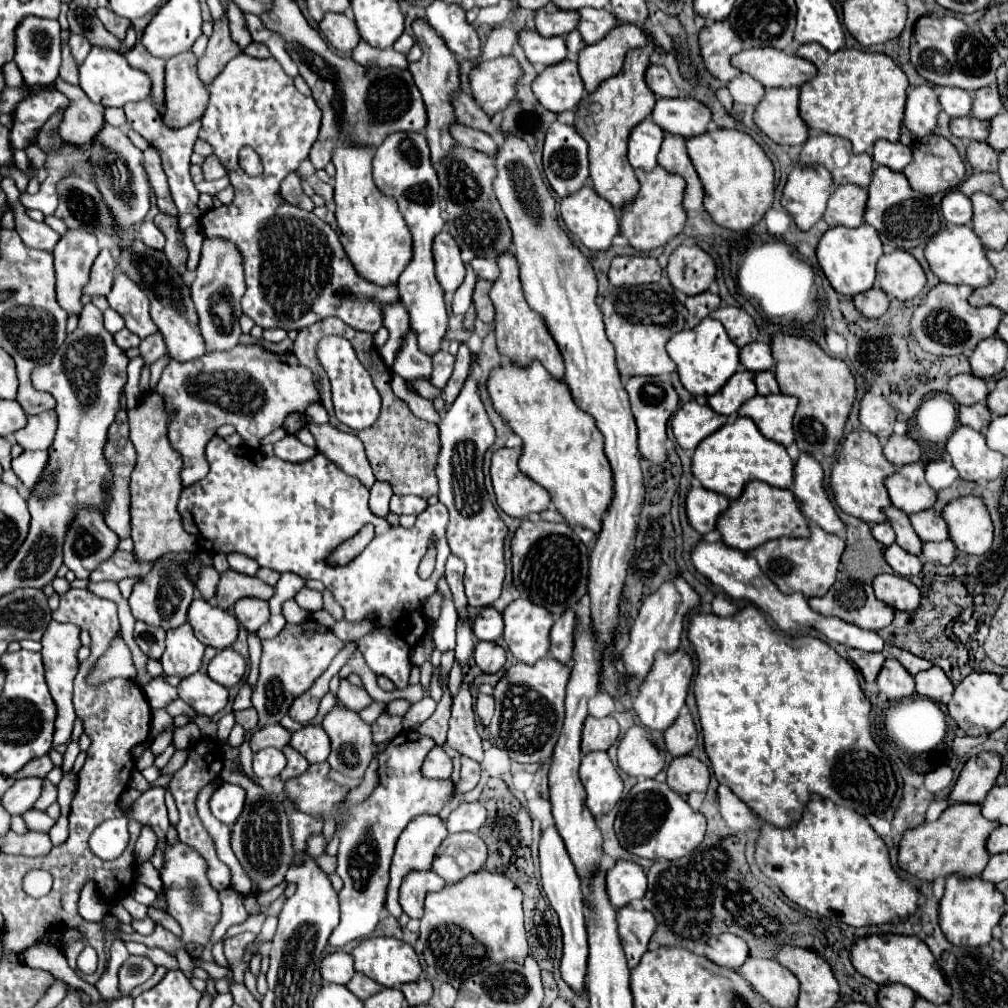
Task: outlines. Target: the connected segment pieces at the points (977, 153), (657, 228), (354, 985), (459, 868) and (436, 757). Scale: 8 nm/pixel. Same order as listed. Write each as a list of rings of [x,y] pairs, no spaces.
[[[971,142],[967,148],[969,164],[979,172],[997,172],[999,154],[987,142]]]
[[[655,166],[651,172],[643,172],[643,168],[637,168],[635,176],[639,178],[641,190],[635,202],[621,212],[621,234],[629,240],[633,248],[653,250],[665,246],[671,238],[683,232],[687,220],[687,210],[683,208],[685,180],[679,174],[669,174],[661,166]]]
[[[359,972],[353,974],[353,978],[351,978],[351,982],[347,984],[347,988],[349,988],[357,998],[361,998],[361,1000],[365,1000],[365,998],[369,998],[369,996],[373,996],[373,994],[377,994],[377,992],[383,990],[383,986],[381,986],[379,982],[371,980],[371,978],[367,978],[365,974],[359,974]]]
[[[449,834],[433,860],[431,870],[437,872],[447,884],[455,884],[471,872],[483,868],[487,860],[487,846],[477,834]]]
[[[435,746],[429,750],[425,762],[423,762],[423,776],[427,778],[439,778],[439,780],[445,780],[445,778],[451,778],[451,758],[447,756],[447,752],[443,750],[443,746]]]

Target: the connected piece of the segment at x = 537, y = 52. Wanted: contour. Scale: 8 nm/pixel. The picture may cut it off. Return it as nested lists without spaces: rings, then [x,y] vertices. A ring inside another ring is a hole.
[[[529,28],[519,30],[517,42],[523,48],[529,62],[543,62],[545,66],[551,66],[567,56],[563,38],[543,38],[539,32]]]

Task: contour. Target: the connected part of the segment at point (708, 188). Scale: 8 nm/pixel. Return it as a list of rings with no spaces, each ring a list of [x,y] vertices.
[[[709,130],[703,136],[687,140],[689,158],[703,182],[703,208],[723,228],[747,232],[763,220],[773,206],[775,170],[761,146],[745,132],[739,130]]]

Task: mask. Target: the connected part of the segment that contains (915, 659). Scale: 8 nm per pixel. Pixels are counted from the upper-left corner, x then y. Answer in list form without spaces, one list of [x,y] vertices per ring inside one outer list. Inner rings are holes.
[[[887,646],[887,648],[885,648],[885,654],[893,656],[895,660],[899,660],[899,662],[907,668],[907,672],[913,674],[913,676],[915,676],[917,672],[929,670],[929,668],[933,666],[931,662],[927,662],[927,660],[923,660],[923,658],[911,654],[911,652],[907,652],[907,650],[901,650],[901,648],[897,648],[897,646]]]

